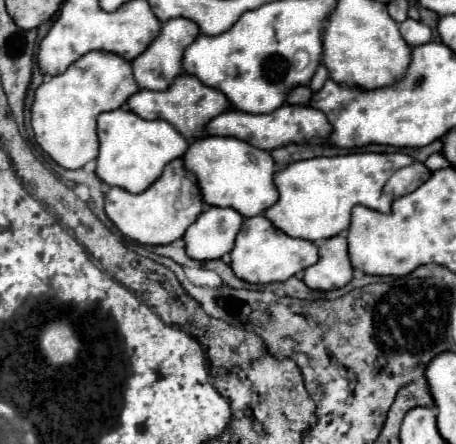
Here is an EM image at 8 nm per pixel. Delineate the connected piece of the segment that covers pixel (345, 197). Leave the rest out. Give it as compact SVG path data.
M346 154L332 158L310 158L288 164L274 176L274 186L280 194L278 202L264 210L264 216L282 228L286 236L304 238L310 242L326 240L342 234L350 226L350 210L356 204L378 212L390 212L390 204L420 188L430 170L408 154Z

